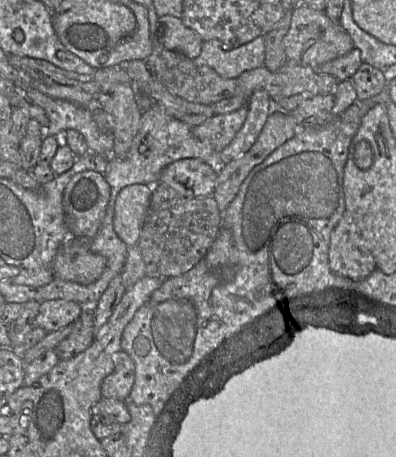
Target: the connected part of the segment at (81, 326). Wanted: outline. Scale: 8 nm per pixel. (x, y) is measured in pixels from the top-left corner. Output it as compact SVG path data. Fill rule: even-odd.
M82 311L78 320L73 322L72 332L54 349L59 360L68 360L85 351L93 342L94 319L92 312Z

